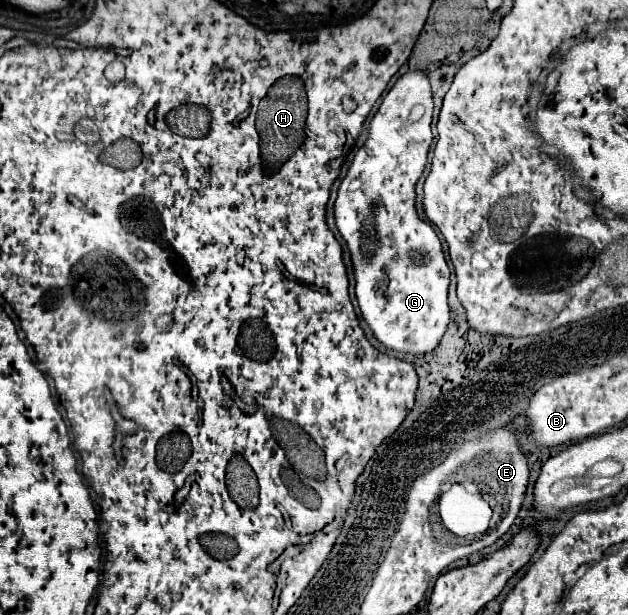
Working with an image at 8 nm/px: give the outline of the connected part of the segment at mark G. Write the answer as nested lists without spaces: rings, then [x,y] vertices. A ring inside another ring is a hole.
[[[414,71],[400,77],[394,87],[388,91],[384,101],[378,107],[378,113],[370,121],[366,143],[356,151],[354,161],[344,177],[338,199],[334,205],[336,225],[346,239],[354,269],[356,269],[356,299],[362,311],[364,321],[374,331],[376,339],[392,351],[398,353],[430,353],[442,339],[446,325],[450,321],[450,309],[446,303],[448,297],[448,283],[450,283],[450,269],[444,259],[442,243],[434,231],[434,227],[422,221],[416,213],[416,183],[426,167],[428,151],[432,143],[432,91],[426,73]],[[374,219],[374,231],[378,249],[372,255],[358,251],[360,235],[364,233],[364,221]]]

